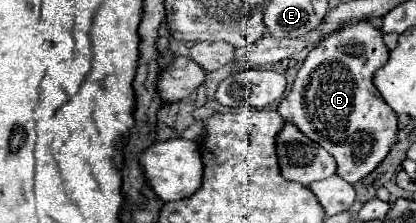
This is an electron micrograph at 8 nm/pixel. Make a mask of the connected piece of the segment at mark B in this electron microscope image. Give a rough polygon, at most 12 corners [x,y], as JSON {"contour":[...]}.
{"contour":[[371,20],[305,58],[277,112],[349,184],[397,144]]}

